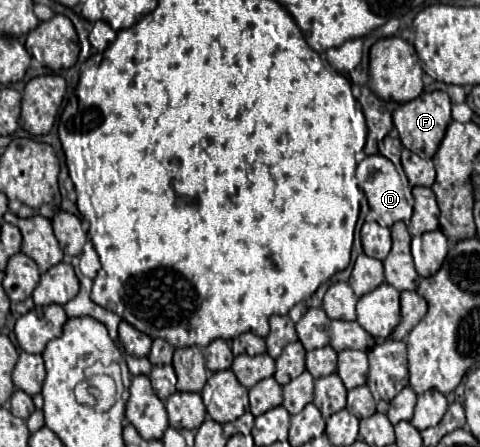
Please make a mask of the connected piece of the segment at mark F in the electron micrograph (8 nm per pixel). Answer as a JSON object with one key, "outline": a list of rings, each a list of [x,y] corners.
{"outline":[[[422,92],[416,100],[410,100],[410,102],[404,102],[400,104],[394,114],[392,114],[392,120],[394,120],[394,127],[398,131],[399,139],[404,148],[408,148],[410,152],[418,154],[418,156],[426,156],[426,158],[432,158],[446,134],[446,128],[448,124],[452,122],[452,116],[450,116],[450,98],[446,92]]]}

